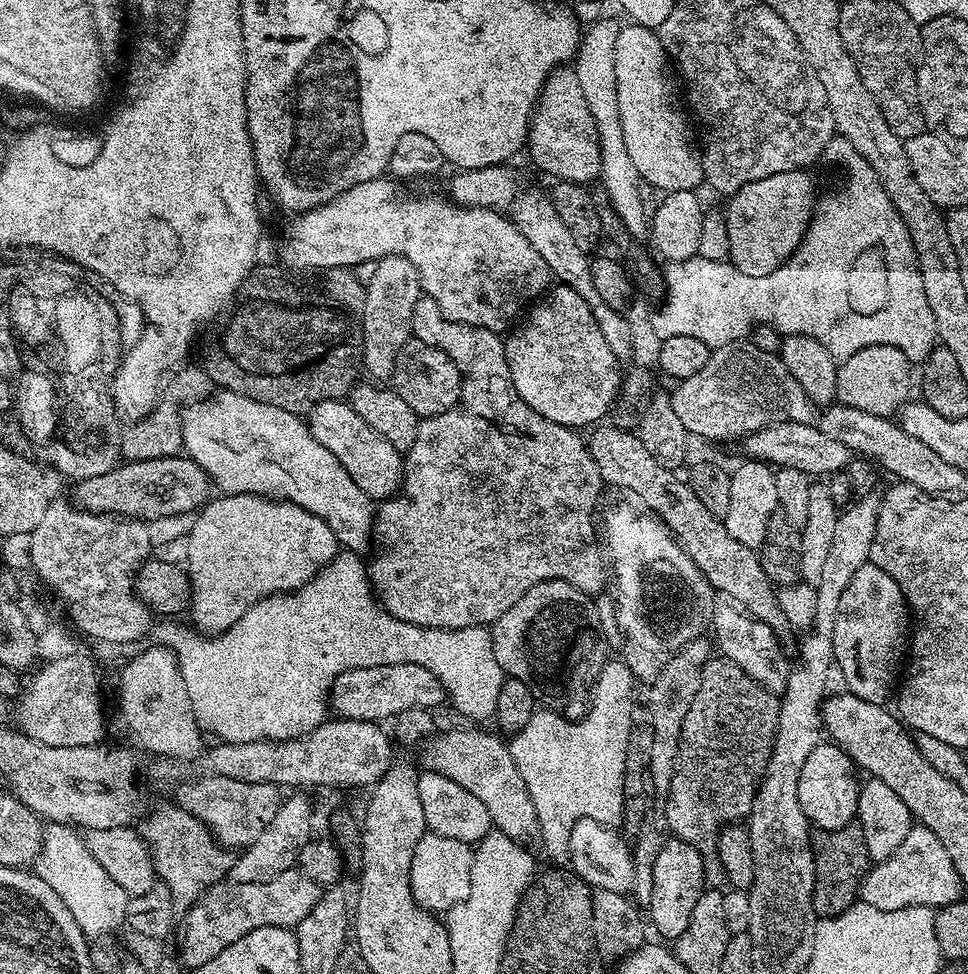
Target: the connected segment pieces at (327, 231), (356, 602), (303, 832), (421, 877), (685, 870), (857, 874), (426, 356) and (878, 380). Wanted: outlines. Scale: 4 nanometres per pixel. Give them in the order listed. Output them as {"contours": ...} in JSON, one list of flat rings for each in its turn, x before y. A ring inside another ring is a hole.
{"contours":[[[388,178,367,180,309,212,293,215,284,228,284,245,280,248,287,262,298,268,355,269,356,264,371,265,383,256,403,256,417,271,423,295,438,302,438,310,442,310,447,320,486,328,497,334,503,333,503,328,520,311,523,313,548,291,554,280,548,268,519,268,525,249,520,231,507,215,490,208,464,208,447,195,395,196,391,182]],[[337,551,336,557,309,584,251,604,234,626,218,636,203,635,191,626,172,628,165,634,163,643,176,655,196,723,205,733,213,732,217,741,226,744,305,736,329,715,332,683,343,672,391,664,417,664,430,670,430,674,442,682,450,704,452,700,453,706,468,719,465,721,491,721,495,717,498,693,506,677,494,656,491,631,484,626,419,628,417,624,394,618,381,609,368,579,365,561,360,559,357,553]],[[288,794,281,799,280,809,270,818,270,826,258,834,253,844,248,845,233,859,232,869,228,871,227,879,234,884,246,882,270,882,287,868,293,867,300,859,302,846,313,839,312,832,312,804,304,794]],[[425,831,424,837,414,846,412,859,412,893,416,904,433,914,447,914,458,902,470,894,470,866,473,845,458,842,458,838,442,838]],[[670,838,658,858,654,861,654,894,646,905,646,912,652,915,652,924,660,936,665,936,668,942,676,941,690,926,690,913,698,898,706,891,704,883,704,866,706,860,700,851,690,846,685,840]],[[856,822,838,830,816,828,811,837,816,867,816,881,812,895,814,910,820,918,840,916,857,903,862,882,868,878,870,861,866,850,866,838,859,823]],[[410,338,398,350,390,387,393,392,414,410,421,418,437,416,450,410,460,401,460,381,458,366,438,346,426,346,426,342]],[[866,346,858,350,858,354,850,354,850,358,839,361,836,370,836,400,841,404,850,406,854,410,864,410,866,414,875,416,895,417,905,404,909,403,914,392,914,376,912,380,914,365,898,350,898,346]]]}

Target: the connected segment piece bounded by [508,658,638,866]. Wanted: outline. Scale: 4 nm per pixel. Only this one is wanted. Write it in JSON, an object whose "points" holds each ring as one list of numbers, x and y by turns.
{"points":[[623,659,610,660,599,669,600,673,595,673,596,697,592,700,588,720,565,718,559,711,537,710,508,744,538,814,539,841,544,842,556,866,569,863,570,834,582,818,609,826,618,825,620,776,625,770,627,739,633,724,632,691,638,688,638,681]]}

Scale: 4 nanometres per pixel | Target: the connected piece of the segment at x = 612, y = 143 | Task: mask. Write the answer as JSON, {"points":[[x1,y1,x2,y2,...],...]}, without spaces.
{"points":[[596,28,593,32,583,33,579,49,574,57,574,67,578,82,582,85,582,94,590,114,594,114,594,126,598,130,602,166,598,177,604,183,604,192,608,195,607,203,615,212,619,227,624,227,634,239,640,240,649,235,650,212,644,209,644,192,642,181,634,161,626,151,626,138,622,138,622,118,618,116,618,86,614,78,614,46,618,38,611,31,603,32]]}

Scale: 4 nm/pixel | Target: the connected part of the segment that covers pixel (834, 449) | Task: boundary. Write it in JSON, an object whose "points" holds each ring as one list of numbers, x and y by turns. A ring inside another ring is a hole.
{"points":[[782,422,743,437,744,456,763,460,773,466,797,468,807,472,812,478,827,478,833,472,842,472,854,459,852,449,847,448,838,438,830,438,815,423,799,424,798,422]]}

